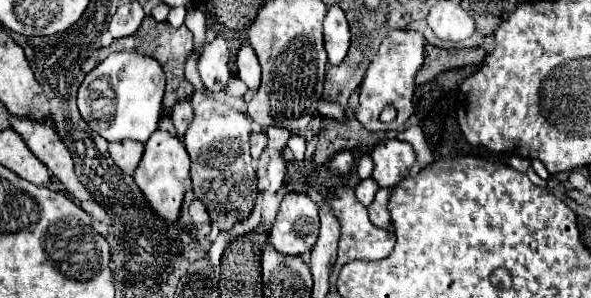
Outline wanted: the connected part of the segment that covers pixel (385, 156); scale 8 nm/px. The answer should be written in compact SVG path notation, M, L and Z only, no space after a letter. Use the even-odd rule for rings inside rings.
M390 139L378 145L370 155L374 159L372 177L380 187L398 185L402 179L408 177L408 171L416 161L412 145L398 139Z

